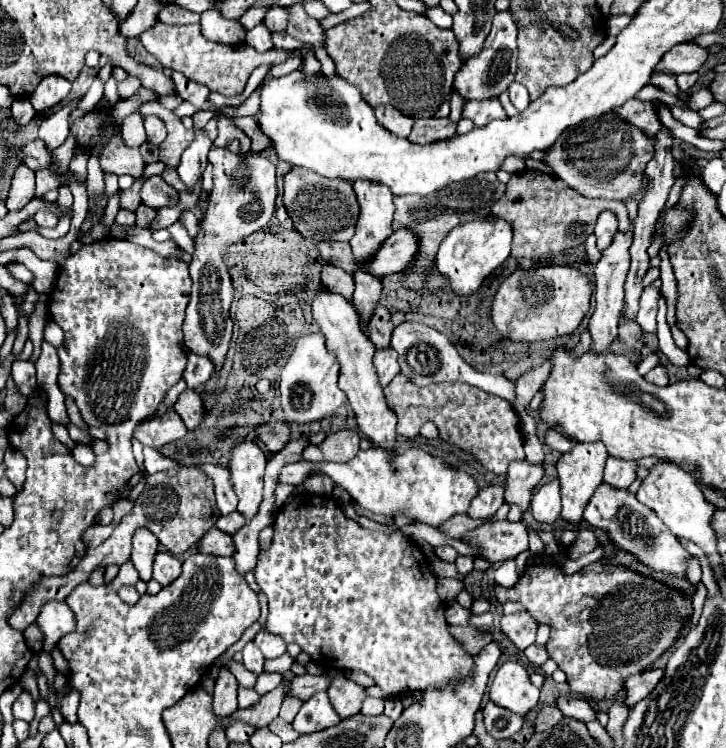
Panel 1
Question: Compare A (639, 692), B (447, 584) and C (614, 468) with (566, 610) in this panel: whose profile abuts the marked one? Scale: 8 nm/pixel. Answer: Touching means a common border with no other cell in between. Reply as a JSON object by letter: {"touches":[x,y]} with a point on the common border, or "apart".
{"A":{"touches":[631,675]},"B":"apart","C":"apart"}

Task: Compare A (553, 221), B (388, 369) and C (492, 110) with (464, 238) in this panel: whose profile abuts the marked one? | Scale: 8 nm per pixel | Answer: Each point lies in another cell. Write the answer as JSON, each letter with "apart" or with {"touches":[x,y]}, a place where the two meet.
{"A":{"touches":[511,230]},"B":"apart","C":"apart"}

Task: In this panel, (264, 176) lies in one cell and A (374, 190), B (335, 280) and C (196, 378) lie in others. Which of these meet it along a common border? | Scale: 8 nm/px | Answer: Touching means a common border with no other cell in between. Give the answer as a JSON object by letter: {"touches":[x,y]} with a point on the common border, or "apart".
{"A":"apart","B":"apart","C":{"touches":[207,357]}}

